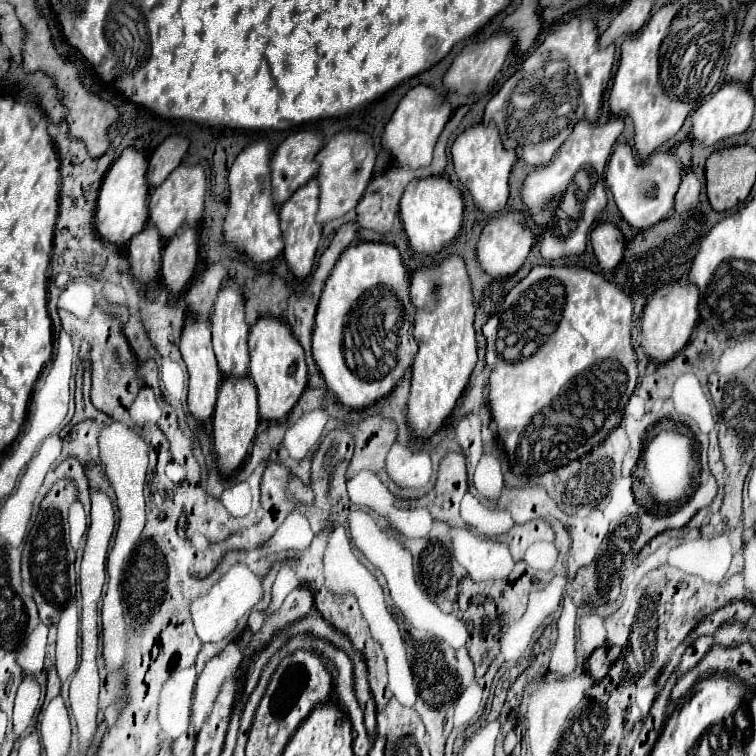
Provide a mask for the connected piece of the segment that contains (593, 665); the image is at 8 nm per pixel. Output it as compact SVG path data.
M601 646L601 648L597 648L591 654L591 658L587 662L587 672L595 678L595 682L599 682L609 672L609 668L611 668L611 662L607 660L607 654L609 654L609 648Z

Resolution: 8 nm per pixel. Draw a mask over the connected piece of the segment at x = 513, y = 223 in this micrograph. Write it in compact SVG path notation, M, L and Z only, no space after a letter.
M507 212L505 216L495 216L489 220L489 224L483 228L481 238L477 242L477 260L485 274L493 278L513 276L525 262L531 246L533 246L533 234L525 224L525 218L521 212Z

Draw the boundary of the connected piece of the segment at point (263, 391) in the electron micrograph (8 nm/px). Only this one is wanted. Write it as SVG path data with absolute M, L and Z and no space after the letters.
M259 318L249 332L249 356L249 378L257 386L259 416L267 422L279 422L287 418L307 388L307 364L301 344L297 338L293 338L285 322L279 322L277 318Z

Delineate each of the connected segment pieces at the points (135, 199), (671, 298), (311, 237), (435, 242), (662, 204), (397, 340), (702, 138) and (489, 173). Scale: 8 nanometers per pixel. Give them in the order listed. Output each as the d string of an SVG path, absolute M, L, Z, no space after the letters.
M127 148L105 174L95 210L95 228L101 234L101 238L105 238L105 242L123 248L129 244L129 238L133 238L133 234L139 234L145 228L149 214L147 212L149 186L145 182L145 172L147 172L147 158L143 156L143 152Z
M687 280L673 282L669 286L657 290L649 298L649 302L645 304L645 310L643 310L643 320L641 320L641 348L653 362L657 362L657 364L669 362L687 346L689 336L699 320L697 304L699 304L699 290L697 290L697 286L689 284Z
M313 178L309 180L303 188L299 188L289 202L285 202L279 210L279 222L281 222L281 234L283 234L283 244L285 244L285 260L289 264L289 270L297 280L305 280L309 272L313 270L315 264L315 254L321 242L321 226L315 220L317 214L317 200L319 198L319 182Z
M447 176L413 180L409 182L407 190L401 196L399 216L401 216L403 230L407 234L411 250L415 254L433 256L457 238L461 224L463 224L463 198L459 190L453 188Z
M617 144L613 150L613 156L607 164L605 172L605 184L613 192L615 204L621 212L621 216L633 226L633 228L649 228L661 220L665 220L673 210L673 198L679 188L679 182L683 178L683 170L679 166L679 160L671 152L657 152L649 158L649 162L639 162L633 150L627 144Z
M359 242L341 254L319 300L313 358L327 388L343 406L363 410L387 396L405 376L417 354L413 316L409 272L395 246Z
M725 84L721 86L705 104L701 104L695 112L693 112L693 130L691 130L691 138L693 142L701 144L701 146L713 146L725 138L743 134L751 120L753 120L753 110L755 110L755 100L749 94L747 86L741 84Z
M477 124L467 128L451 146L451 158L455 166L455 174L461 184L471 192L477 208L485 214L497 214L507 206L509 200L509 174L517 160L515 152L503 150L501 138L493 124Z

